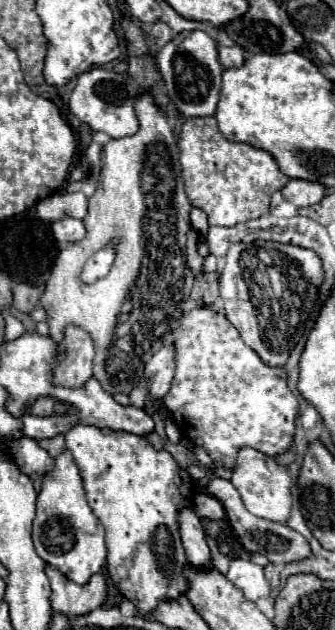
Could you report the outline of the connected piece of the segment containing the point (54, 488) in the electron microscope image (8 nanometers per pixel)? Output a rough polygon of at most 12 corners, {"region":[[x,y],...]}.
{"region":[[68,450],[44,476],[32,540],[76,584],[106,562],[104,528]]}

